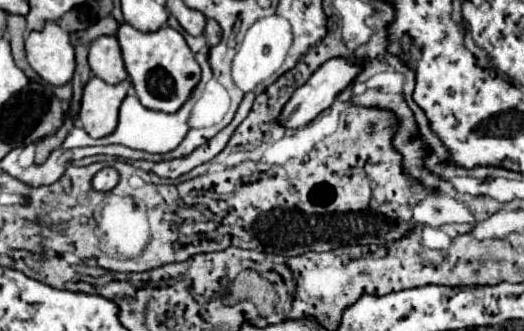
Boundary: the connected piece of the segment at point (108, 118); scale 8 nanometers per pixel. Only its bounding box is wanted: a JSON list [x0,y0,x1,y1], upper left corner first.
[80,77,130,137]

